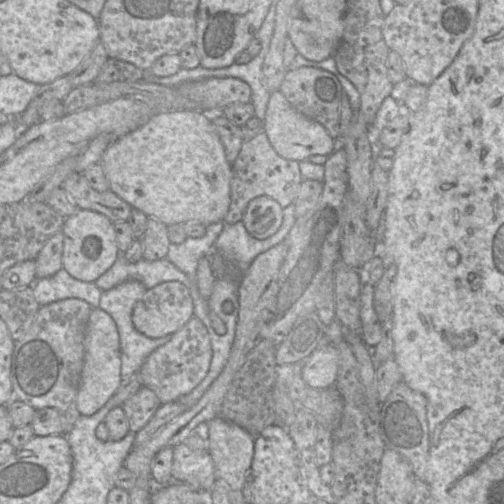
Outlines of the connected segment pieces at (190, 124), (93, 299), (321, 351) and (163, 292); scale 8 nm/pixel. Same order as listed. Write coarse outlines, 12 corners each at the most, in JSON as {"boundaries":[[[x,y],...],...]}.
{"boundaries":[[[209,112],[111,143],[110,190],[167,226],[223,221],[232,165]],[[63,267],[36,279],[40,306],[78,298],[97,308],[102,290]],[[318,345],[304,359],[300,376],[311,388],[333,387],[338,351]],[[167,281],[135,303],[132,323],[161,338],[193,316],[187,286]]]}

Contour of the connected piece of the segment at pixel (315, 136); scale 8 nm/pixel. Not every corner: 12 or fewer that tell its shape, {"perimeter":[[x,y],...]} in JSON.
{"perimeter":[[270,94],[263,130],[299,162],[339,146],[323,125]]}

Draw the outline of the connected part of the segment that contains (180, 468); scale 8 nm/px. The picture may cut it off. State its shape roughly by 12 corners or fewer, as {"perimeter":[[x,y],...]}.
{"perimeter":[[173,447],[171,475],[210,492],[217,481],[209,452]]}

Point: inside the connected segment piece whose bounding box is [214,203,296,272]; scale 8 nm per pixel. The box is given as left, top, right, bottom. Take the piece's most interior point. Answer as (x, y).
(234, 242)

